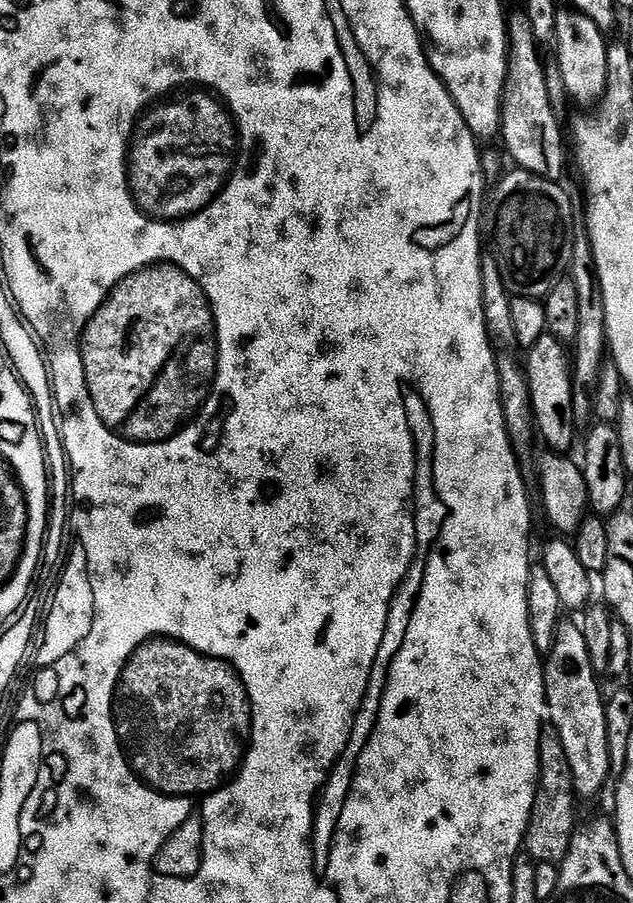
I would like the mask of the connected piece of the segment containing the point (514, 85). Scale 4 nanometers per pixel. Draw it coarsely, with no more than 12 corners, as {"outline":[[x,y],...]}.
{"outline":[[508,21],[500,136],[517,169],[564,172],[540,45]]}

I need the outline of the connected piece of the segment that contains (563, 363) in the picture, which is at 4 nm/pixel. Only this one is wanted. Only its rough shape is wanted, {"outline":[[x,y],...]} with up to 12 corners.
{"outline":[[543,334],[522,360],[535,431],[572,444],[570,356]]}

